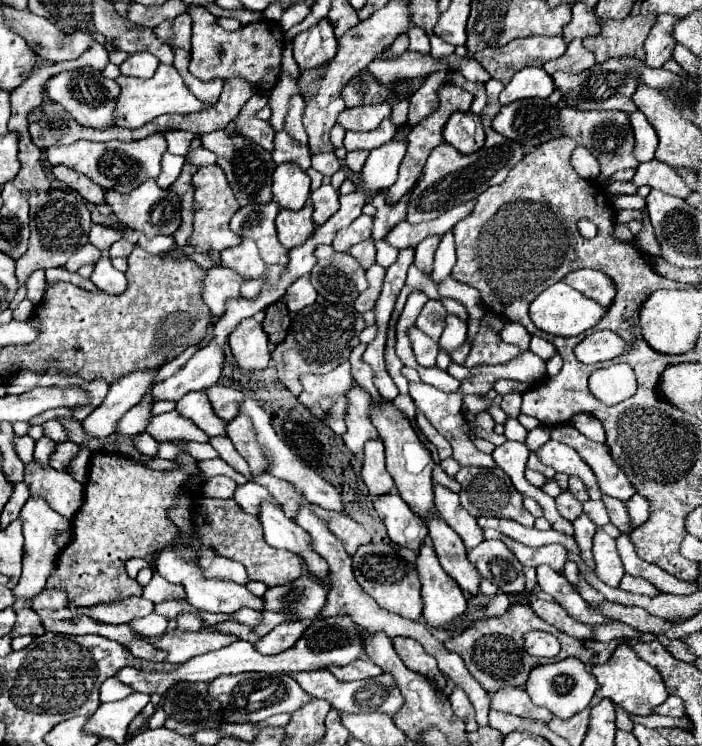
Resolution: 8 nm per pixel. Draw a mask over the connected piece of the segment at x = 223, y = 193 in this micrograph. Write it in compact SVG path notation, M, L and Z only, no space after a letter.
M219 165L199 167L197 173L193 175L191 183L195 187L195 203L193 203L195 223L193 223L193 235L191 235L189 243L195 245L195 249L199 253L223 251L231 245L239 245L241 237L229 229L229 221L231 221L233 213L239 209L239 203L237 203L233 191L225 179L225 173L219 169Z

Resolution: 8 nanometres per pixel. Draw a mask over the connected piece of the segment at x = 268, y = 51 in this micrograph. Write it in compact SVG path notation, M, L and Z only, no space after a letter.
M191 5L187 9L187 13L193 19L193 13L201 13L197 15L197 19L193 19L193 49L191 49L191 63L189 63L189 71L201 79L201 81L209 81L209 79L229 79L229 77L245 77L249 83L253 83L253 87L257 91L261 89L271 89L281 73L281 49L283 49L283 31L281 25L277 21L269 21L263 19L259 23L251 23L245 25L237 31L225 31L223 27L217 25L217 19L199 5Z

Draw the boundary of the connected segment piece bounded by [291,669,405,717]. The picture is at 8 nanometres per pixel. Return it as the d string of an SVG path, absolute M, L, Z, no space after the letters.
M319 669L319 671L307 671L307 673L293 673L291 675L307 693L311 693L317 699L329 701L337 711L347 711L347 713L385 713L389 717L395 717L399 707L403 707L405 697L395 689L395 677L389 673L383 673L373 679L361 679L361 681L337 681L329 669Z

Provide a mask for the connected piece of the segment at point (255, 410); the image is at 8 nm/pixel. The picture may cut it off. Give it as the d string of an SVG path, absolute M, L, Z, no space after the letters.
M247 395L247 397L241 401L241 405L239 405L239 413L247 415L247 417L253 421L257 443L259 443L259 447L263 449L265 457L271 461L271 463L269 463L269 473L271 473L271 475L293 483L299 491L303 491L303 495L305 495L305 499L307 499L309 503L315 503L315 505L319 505L319 507L323 507L323 509L341 511L341 495L339 495L339 491L337 491L331 483L327 483L323 477L319 477L313 469L309 469L307 465L303 465L303 463L293 455L293 451L277 437L277 433L273 431L273 427L271 427L271 423L269 423L267 413L263 413L263 409L257 405L255 399L251 399L251 397Z

